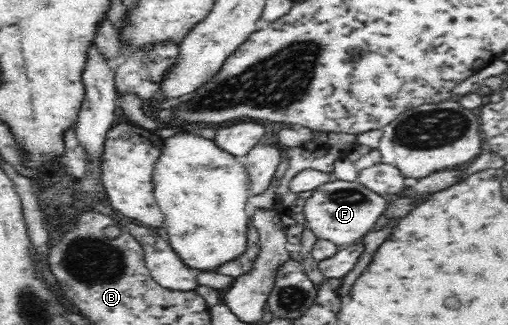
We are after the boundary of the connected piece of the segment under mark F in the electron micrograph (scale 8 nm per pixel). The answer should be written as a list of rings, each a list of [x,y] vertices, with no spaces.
[[[336,178],[313,188],[311,197],[303,202],[302,210],[307,226],[316,238],[333,242],[340,248],[368,234],[387,206],[387,197],[365,188],[357,181],[347,182]]]

